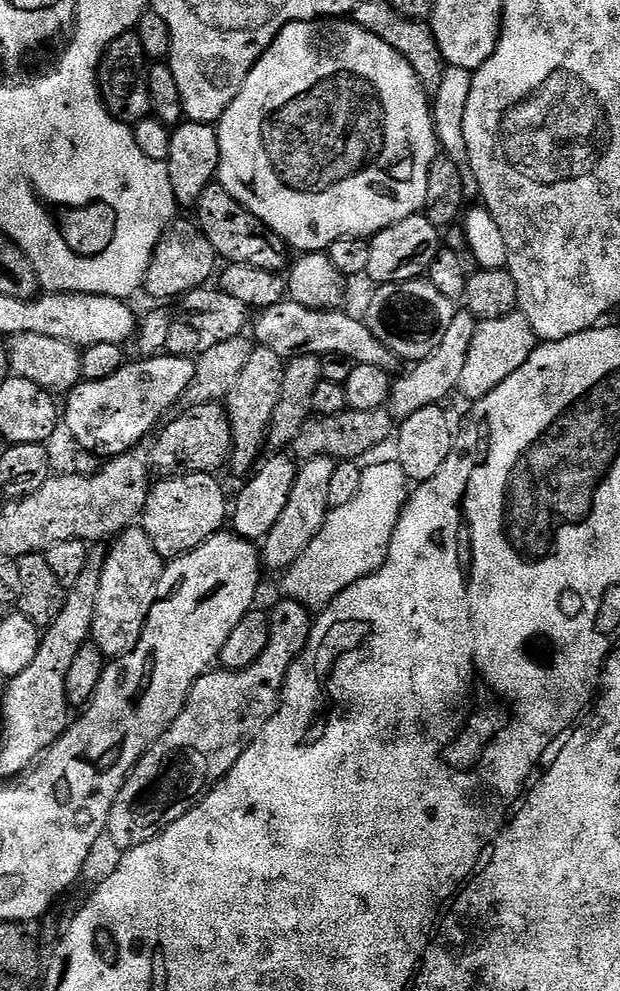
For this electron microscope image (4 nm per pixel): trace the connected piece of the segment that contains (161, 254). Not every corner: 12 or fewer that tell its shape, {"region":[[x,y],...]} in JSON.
{"region":[[195,219],[158,238],[143,295],[175,301],[205,287],[218,257]]}

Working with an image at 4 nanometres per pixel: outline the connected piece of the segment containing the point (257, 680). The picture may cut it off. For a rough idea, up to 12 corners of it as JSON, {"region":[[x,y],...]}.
{"region":[[280,598],[241,672],[197,678],[110,806],[127,850],[185,816],[280,706],[314,616]]}

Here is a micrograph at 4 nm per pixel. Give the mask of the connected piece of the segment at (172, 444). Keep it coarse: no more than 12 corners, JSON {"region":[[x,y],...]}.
{"region":[[225,405],[183,409],[150,444],[164,478],[219,473],[232,453]]}

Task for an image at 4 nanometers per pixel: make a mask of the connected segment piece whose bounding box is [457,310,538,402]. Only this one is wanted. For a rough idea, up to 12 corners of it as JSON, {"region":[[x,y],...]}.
{"region":[[518,310],[479,321],[459,379],[475,402],[529,360],[533,327]]}

